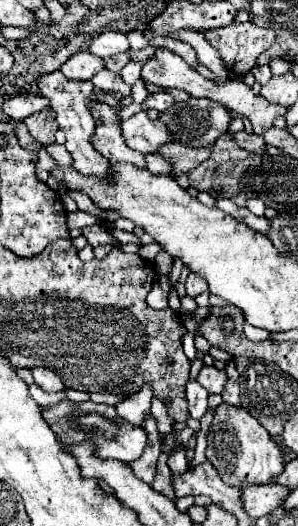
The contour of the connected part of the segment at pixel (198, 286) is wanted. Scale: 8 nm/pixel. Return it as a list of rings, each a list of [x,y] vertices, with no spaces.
[[[189,273],[189,277],[187,277],[187,293],[191,295],[191,297],[195,297],[195,295],[199,295],[199,293],[203,293],[203,291],[207,291],[207,281],[199,275],[199,273]]]

